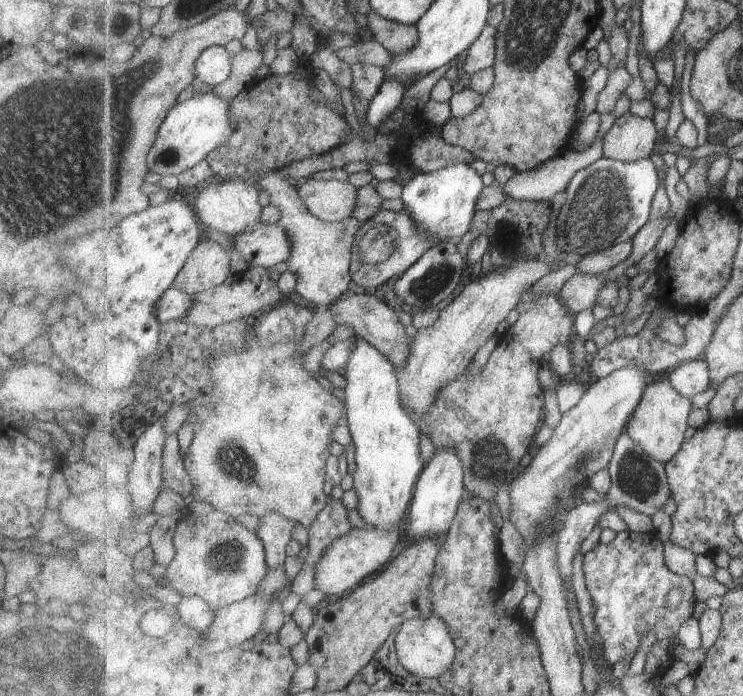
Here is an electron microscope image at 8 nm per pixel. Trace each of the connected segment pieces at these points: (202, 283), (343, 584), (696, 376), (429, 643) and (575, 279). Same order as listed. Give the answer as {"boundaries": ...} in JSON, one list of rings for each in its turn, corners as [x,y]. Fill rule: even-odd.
{"boundaries":[[[[204,240],[191,252],[173,287],[196,295],[223,284],[231,275],[233,254],[217,242]]],[[[367,526],[351,529],[349,534],[335,540],[323,554],[323,558],[317,562],[315,566],[317,590],[327,596],[343,596],[345,592],[357,589],[359,584],[364,584],[365,578],[369,578],[371,574],[379,572],[383,566],[390,564],[399,540],[401,540],[399,528],[393,528],[391,532],[383,532]]],[[[703,357],[679,365],[668,378],[677,392],[690,398],[705,392],[712,384],[710,368]]],[[[435,614],[427,618],[407,620],[398,630],[395,640],[397,654],[403,666],[409,672],[421,678],[431,679],[443,675],[454,664],[458,656],[458,648],[451,634],[449,624],[441,616]]],[[[574,274],[558,293],[561,304],[574,316],[583,310],[597,305],[599,292],[607,284],[606,274],[591,276],[591,274]]]]}

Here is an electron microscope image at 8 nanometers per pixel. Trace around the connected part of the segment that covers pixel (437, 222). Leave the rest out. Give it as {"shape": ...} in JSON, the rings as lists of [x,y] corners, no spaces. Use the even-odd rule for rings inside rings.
{"shape":[[[451,164],[437,172],[429,174],[417,172],[402,189],[405,212],[417,222],[419,232],[431,236],[436,243],[457,240],[465,236],[475,218],[479,196],[482,196],[483,178],[470,164]]]}

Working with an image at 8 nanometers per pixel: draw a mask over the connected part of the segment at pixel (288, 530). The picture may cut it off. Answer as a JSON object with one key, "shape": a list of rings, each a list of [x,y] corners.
{"shape":[[[269,512],[260,521],[255,531],[265,545],[268,568],[279,568],[291,560],[288,544],[293,539],[293,530],[298,522],[285,518],[279,512]]]}

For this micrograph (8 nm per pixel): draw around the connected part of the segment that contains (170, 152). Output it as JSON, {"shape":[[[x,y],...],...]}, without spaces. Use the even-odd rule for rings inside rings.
{"shape":[[[215,92],[195,94],[177,103],[167,115],[159,129],[158,139],[148,154],[148,166],[161,175],[176,176],[201,164],[211,154],[219,150],[231,136],[235,128],[231,122],[231,102],[222,100]]]}

